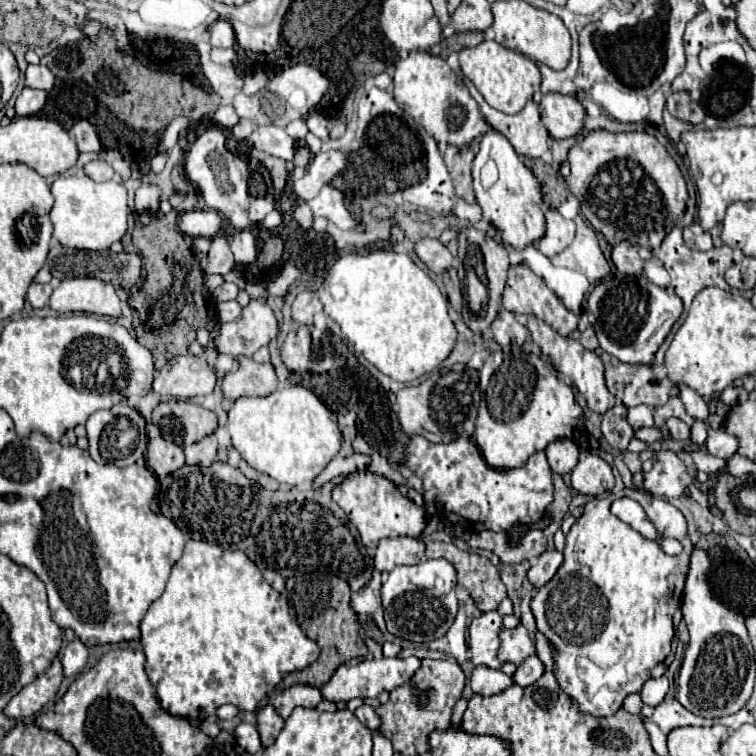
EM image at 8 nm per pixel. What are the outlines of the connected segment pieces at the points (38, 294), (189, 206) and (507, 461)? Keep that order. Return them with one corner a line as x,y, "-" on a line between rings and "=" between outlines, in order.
47,283
47,285
31,285
29,291
27,291
27,301
33,305
33,309
41,309
47,305
49,297
51,297
51,291
53,287
=
175,193
169,199
169,203
179,213
187,213
187,211
193,211
193,209
203,209
203,201
201,201
199,195
181,195
181,193
=
539,359
535,363
535,369
537,383
533,399
523,415
517,407
487,407
487,403
481,405
480,402
475,425
475,443
493,469
519,469
533,453
545,451
549,443
571,439
573,433
579,431
585,423
585,409
577,403
575,391
557,377
555,367
545,359

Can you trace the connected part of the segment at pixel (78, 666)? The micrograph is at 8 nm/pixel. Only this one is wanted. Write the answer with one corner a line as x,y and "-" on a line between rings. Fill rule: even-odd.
81,639
67,643
63,657
61,657
61,663
63,663
65,677
77,675
83,671
83,667
87,665
87,647
81,643

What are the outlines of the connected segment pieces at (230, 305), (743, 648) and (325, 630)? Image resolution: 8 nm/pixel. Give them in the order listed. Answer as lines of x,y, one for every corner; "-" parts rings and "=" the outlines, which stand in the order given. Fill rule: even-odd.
225,301
217,305
217,319
219,321
233,321
241,315
241,305
237,301
=
693,549
689,577
683,595
683,619
689,629
689,645
677,679
677,701
697,713
699,717
723,717
737,713
753,693
755,681
755,663
753,647
747,635
745,617
733,611
729,605
721,603
707,583
707,571
711,569
711,559
707,551
=
309,573
309,575
289,577
287,579
287,595
291,599
295,613
297,613
297,623
301,625
301,629
307,637
317,641
317,645
321,647
321,655
309,667
289,673
279,683
281,689
297,685
297,683
323,687
331,679
331,675
335,673
335,669
339,665
349,663
353,659
367,657
367,647
359,639
361,625
359,625
357,615
353,613
353,609
349,605
351,603
351,589
343,579
339,579
331,573

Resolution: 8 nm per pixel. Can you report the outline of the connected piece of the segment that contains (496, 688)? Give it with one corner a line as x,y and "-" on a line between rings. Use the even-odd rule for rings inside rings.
477,665
471,675
471,689
479,695
495,695
513,685
513,677
505,675
501,669
489,669
485,665

